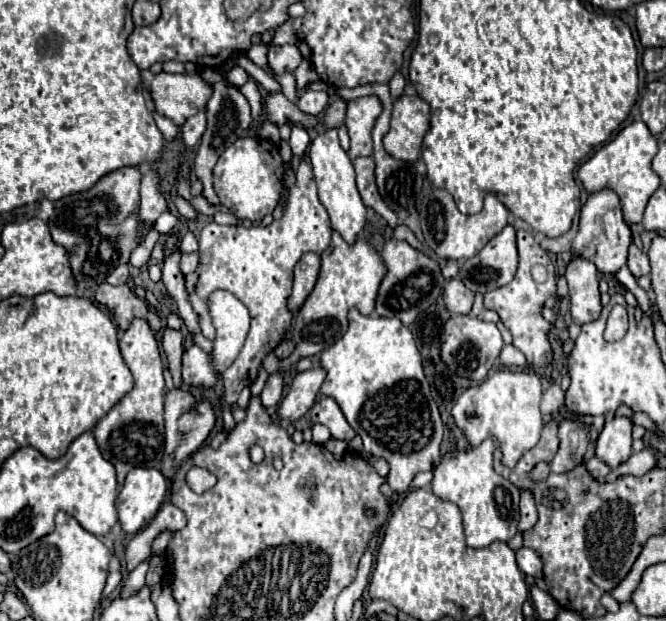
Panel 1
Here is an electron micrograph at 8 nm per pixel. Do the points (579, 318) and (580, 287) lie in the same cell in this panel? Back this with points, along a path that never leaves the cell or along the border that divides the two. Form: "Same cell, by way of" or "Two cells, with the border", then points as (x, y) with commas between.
Same cell, by way of (581, 303)

